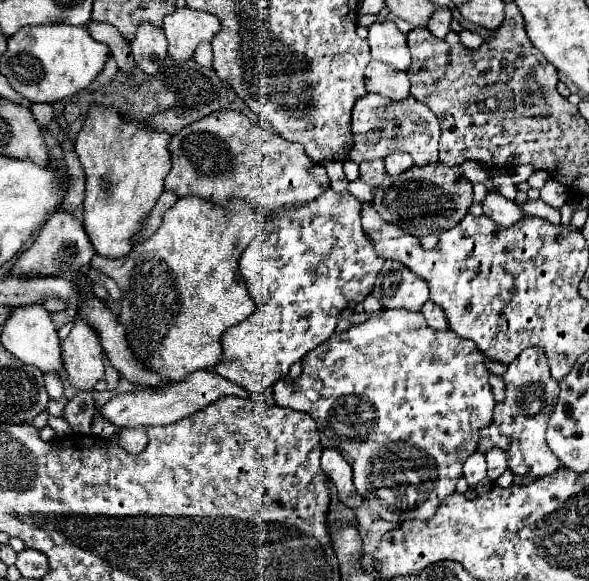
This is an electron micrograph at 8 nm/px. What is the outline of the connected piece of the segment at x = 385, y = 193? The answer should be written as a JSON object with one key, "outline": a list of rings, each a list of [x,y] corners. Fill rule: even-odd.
{"outline":[[[436,163],[436,165],[428,165],[428,167],[412,167],[396,177],[386,177],[384,183],[380,187],[376,187],[376,193],[374,193],[374,207],[382,219],[398,225],[400,229],[408,231],[410,235],[420,235],[420,237],[440,235],[440,233],[456,227],[460,223],[460,219],[468,213],[470,205],[472,205],[470,181],[462,175],[460,167],[444,167],[444,163]]]}

